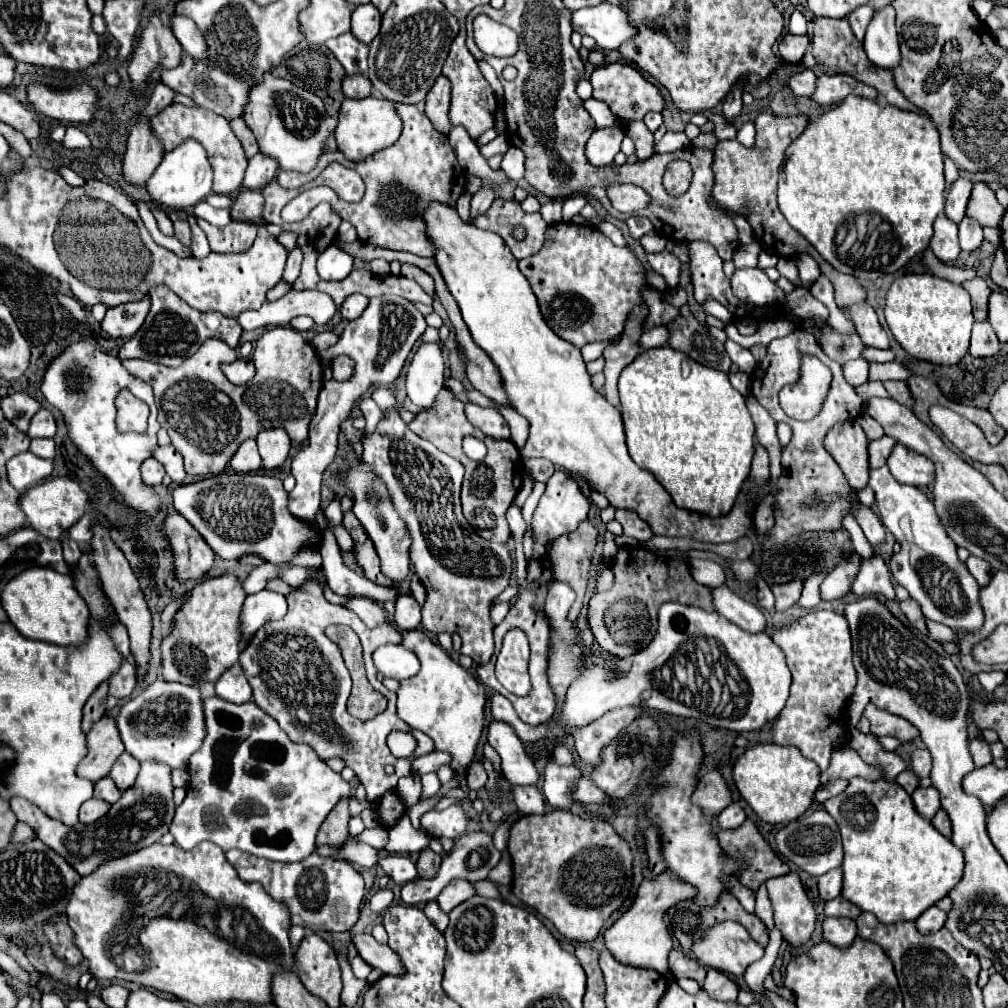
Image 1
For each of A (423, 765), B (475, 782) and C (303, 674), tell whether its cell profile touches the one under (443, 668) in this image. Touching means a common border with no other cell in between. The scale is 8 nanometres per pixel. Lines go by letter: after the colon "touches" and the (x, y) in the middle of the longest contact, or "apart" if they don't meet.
A: touches (444, 752)
B: touches (469, 768)
C: touches (410, 726)

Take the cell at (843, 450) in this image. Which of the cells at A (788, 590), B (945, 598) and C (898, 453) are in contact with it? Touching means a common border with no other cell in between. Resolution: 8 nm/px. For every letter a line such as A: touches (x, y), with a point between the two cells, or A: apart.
A: apart
B: touches (868, 476)
C: apart

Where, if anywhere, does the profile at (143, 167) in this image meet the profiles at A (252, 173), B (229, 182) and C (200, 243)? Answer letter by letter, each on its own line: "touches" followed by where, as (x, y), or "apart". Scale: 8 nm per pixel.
A: apart
B: touches (156, 135)
C: apart

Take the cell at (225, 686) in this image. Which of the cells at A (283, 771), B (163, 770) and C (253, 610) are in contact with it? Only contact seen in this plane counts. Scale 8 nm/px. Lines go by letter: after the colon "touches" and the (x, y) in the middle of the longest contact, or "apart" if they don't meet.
A: touches (232, 702)
B: apart
C: apart

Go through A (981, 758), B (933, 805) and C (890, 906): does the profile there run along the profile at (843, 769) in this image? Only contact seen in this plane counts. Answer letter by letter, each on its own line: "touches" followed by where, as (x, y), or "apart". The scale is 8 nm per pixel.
A: apart
B: apart
C: touches (865, 779)

